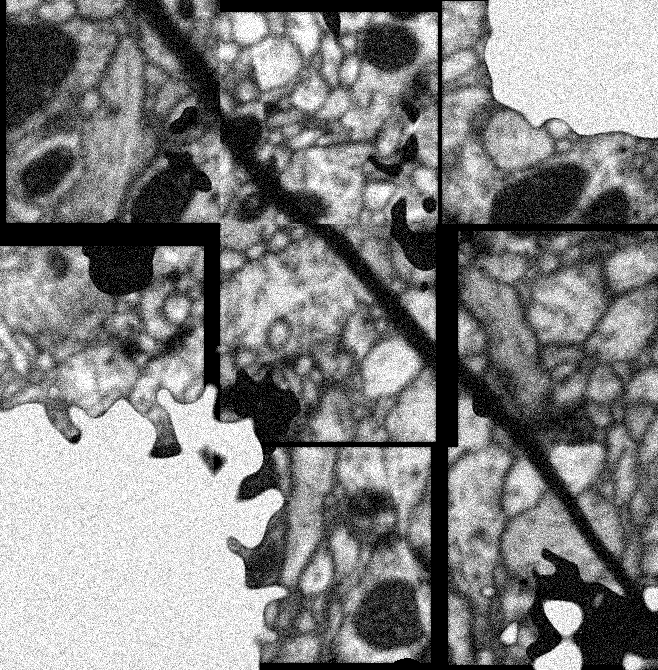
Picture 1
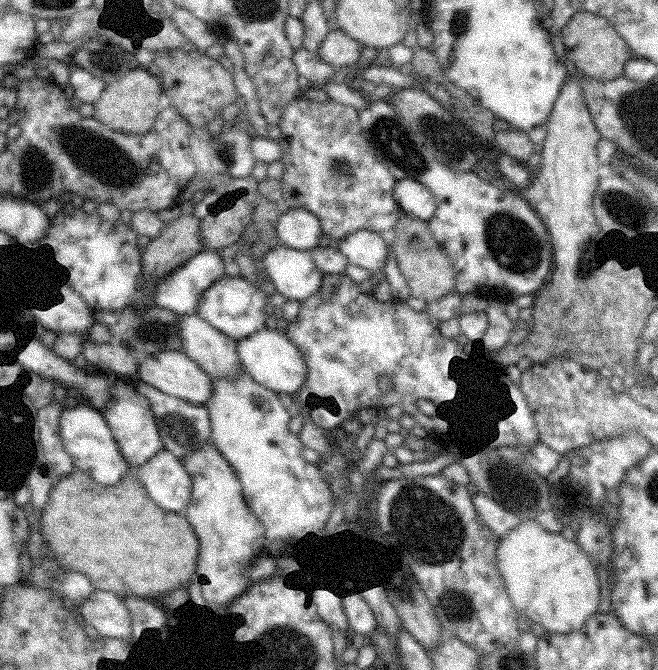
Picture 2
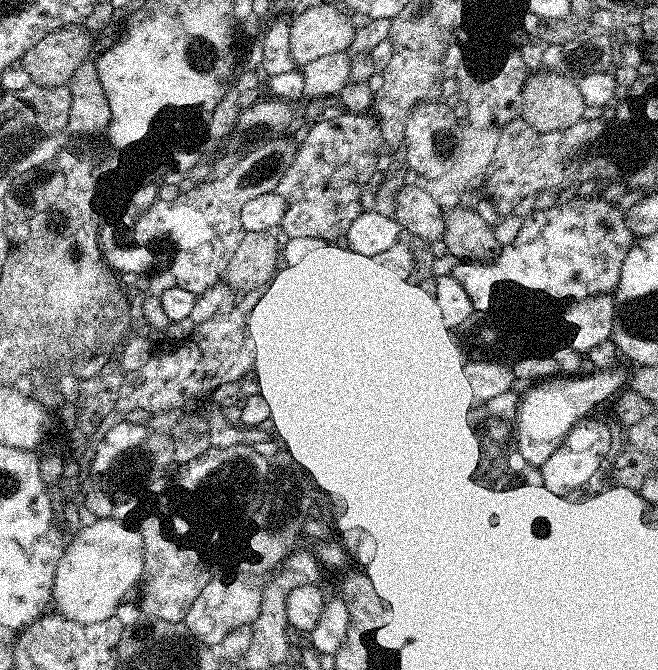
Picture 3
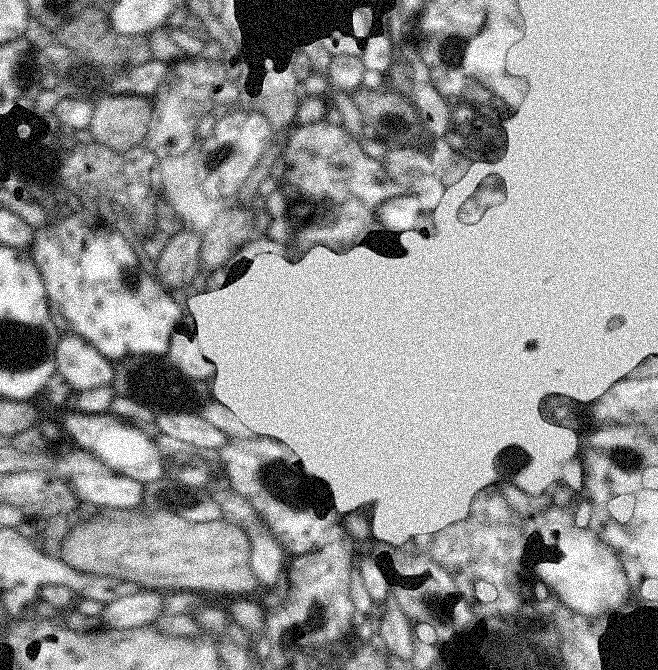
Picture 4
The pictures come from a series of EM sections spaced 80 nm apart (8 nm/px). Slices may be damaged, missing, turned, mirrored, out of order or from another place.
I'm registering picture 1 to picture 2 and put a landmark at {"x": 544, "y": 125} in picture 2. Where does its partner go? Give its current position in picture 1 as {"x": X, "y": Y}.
{"x": 149, "y": 70}

